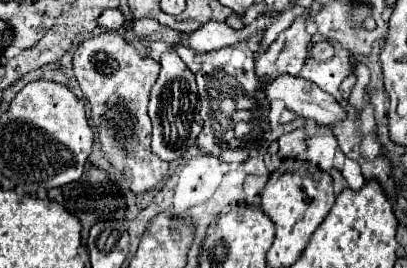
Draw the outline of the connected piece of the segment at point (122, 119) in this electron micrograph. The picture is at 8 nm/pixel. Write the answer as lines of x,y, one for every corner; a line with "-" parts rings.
110,31
78,45
72,65
80,89
90,103
92,123
96,125
102,153
128,177
134,193
156,187
168,171
168,163
158,159
150,149
152,123
148,117
148,95
160,73
160,63
152,57
140,57
138,49
134,49
120,33

